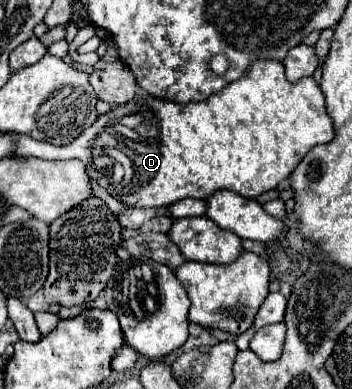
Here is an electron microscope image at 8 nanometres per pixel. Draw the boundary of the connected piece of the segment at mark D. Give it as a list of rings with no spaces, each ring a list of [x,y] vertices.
[[[254,61],[238,81],[226,85],[206,101],[180,105],[138,91],[132,101],[100,115],[82,135],[66,145],[56,147],[46,141],[30,139],[28,135],[18,135],[16,155],[50,161],[76,157],[86,165],[88,175],[118,201],[130,207],[170,207],[186,197],[208,199],[220,189],[234,191],[246,199],[256,199],[286,179],[312,147],[332,139],[334,127],[326,113],[324,95],[318,83],[312,77],[290,83],[284,77],[284,65],[280,61]]]

